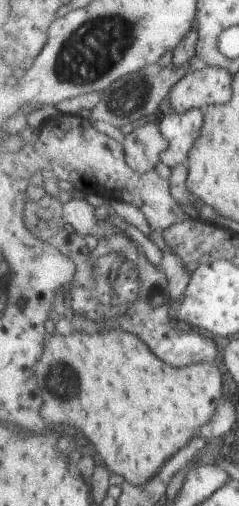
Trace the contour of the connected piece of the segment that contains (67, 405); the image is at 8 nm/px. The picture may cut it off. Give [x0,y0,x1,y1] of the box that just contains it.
[35,326,223,485]

